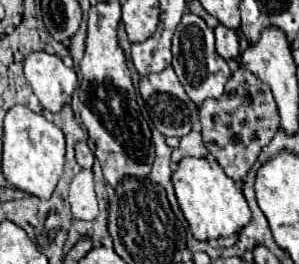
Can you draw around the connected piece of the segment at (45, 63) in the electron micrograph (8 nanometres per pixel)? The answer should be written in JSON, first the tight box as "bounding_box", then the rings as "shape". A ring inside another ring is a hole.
{"bounding_box":[25,51,77,113],"shape":[[[45,51],[29,53],[25,57],[25,77],[43,109],[51,113],[59,113],[77,89],[75,71],[65,67],[57,55]]]}

